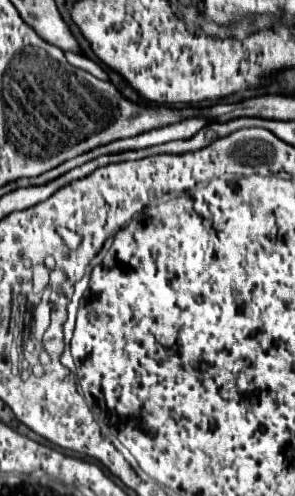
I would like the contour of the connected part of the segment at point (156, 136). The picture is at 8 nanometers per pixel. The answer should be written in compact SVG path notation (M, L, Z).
M185 118L177 124L169 124L163 128L157 128L153 132L143 132L141 136L135 138L127 138L127 140L115 140L107 146L95 148L89 152L91 160L101 156L101 154L113 154L113 152L121 152L121 150L133 150L133 148L149 148L149 146L157 146L157 144L165 144L171 140L189 140L193 134L197 134L201 128L205 128L205 118Z

